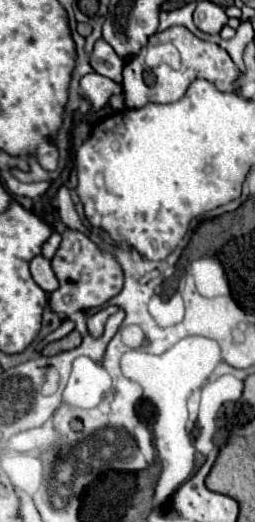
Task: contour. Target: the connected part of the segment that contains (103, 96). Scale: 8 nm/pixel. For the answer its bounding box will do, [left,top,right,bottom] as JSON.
[80,74,122,108]

